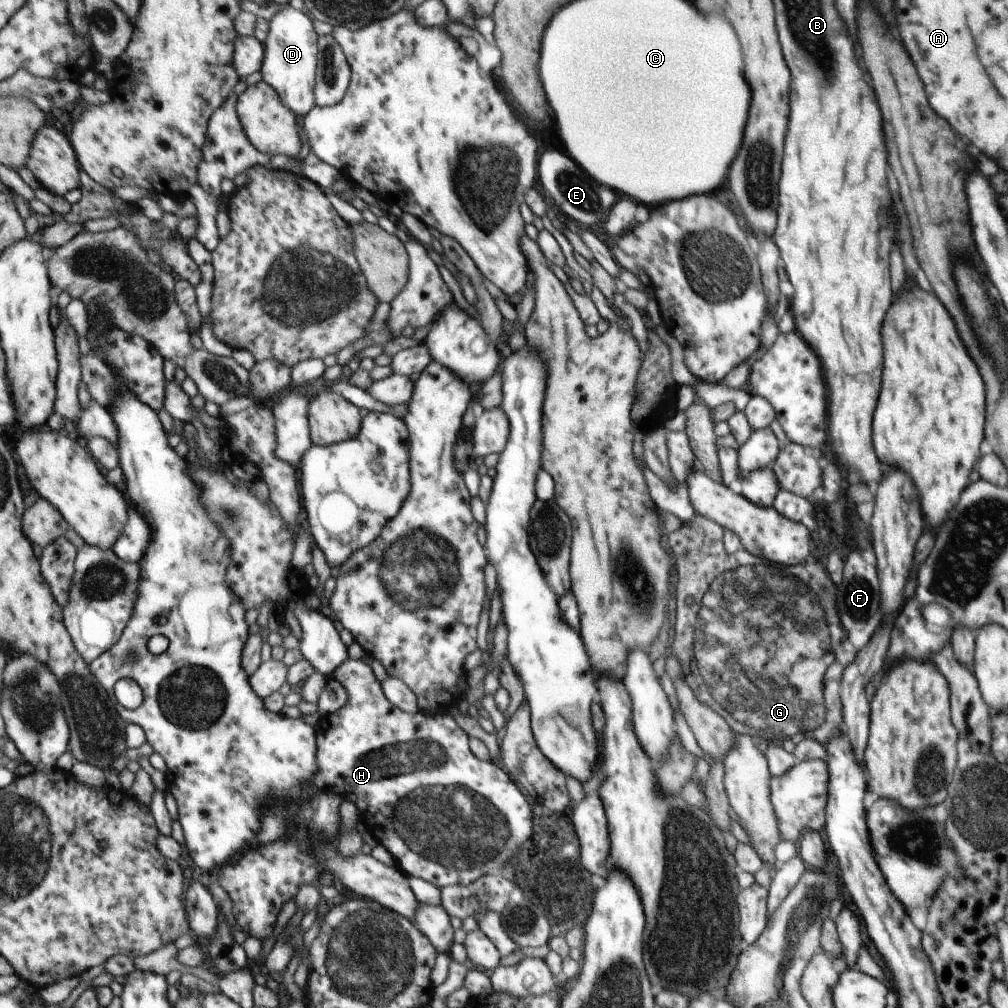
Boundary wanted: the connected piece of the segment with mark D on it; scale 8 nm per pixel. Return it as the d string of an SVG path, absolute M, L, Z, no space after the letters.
M291 4L276 13L269 21L269 32L264 42L265 58L261 74L263 80L275 87L283 102L303 121L316 104L319 37L313 27L314 18Z

